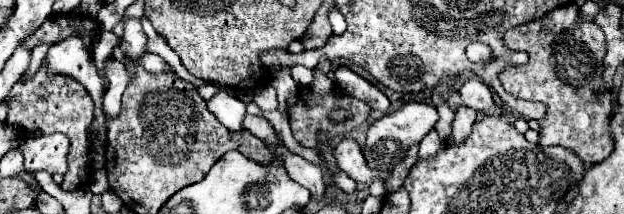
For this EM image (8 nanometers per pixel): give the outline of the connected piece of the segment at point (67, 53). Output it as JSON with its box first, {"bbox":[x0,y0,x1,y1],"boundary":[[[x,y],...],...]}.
{"bbox":[46,36,106,127],"boundary":[[[68,36],[66,40],[54,44],[48,50],[46,60],[50,62],[48,70],[74,76],[90,92],[95,103],[94,121],[99,127],[103,127],[105,115],[102,111],[102,102],[106,92],[106,82],[98,74],[98,68],[94,66],[94,62],[90,60],[90,54],[82,36]]]}

